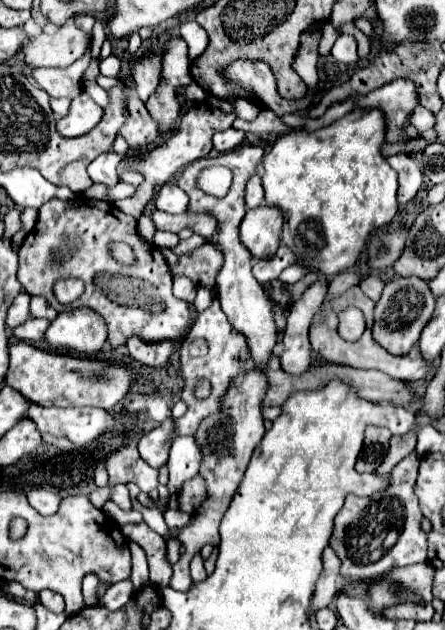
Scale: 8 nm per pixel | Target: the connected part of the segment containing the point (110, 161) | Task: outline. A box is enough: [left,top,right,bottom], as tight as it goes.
[89,152,123,184]

